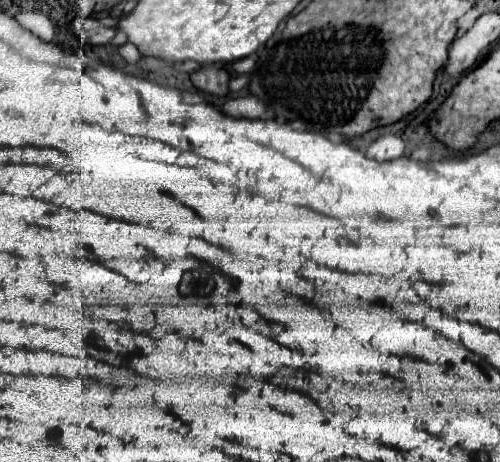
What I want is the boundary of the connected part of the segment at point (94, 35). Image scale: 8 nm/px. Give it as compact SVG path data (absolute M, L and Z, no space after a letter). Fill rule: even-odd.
M88 18L84 24L80 20L74 20L72 26L74 26L74 32L86 38L90 44L108 44L114 40L114 34L116 34L116 28L106 28L96 18Z

